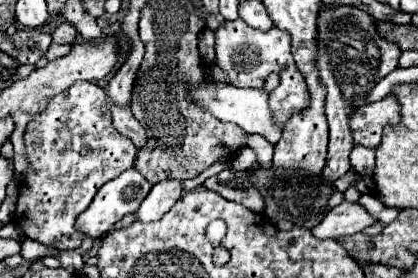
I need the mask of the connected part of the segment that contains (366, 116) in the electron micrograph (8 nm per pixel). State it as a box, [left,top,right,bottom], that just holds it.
[349,94,401,148]

